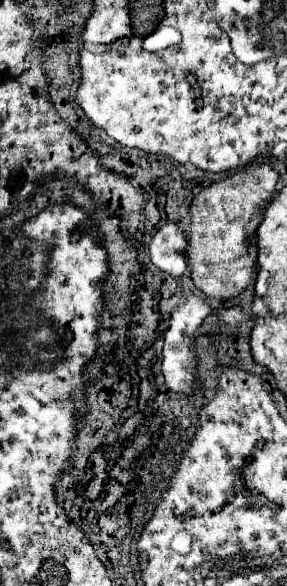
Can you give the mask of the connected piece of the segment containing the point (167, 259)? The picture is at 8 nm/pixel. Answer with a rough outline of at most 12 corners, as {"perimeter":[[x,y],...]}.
{"perimeter":[[164,224],[152,238],[150,260],[180,278],[186,272],[186,236]]}

